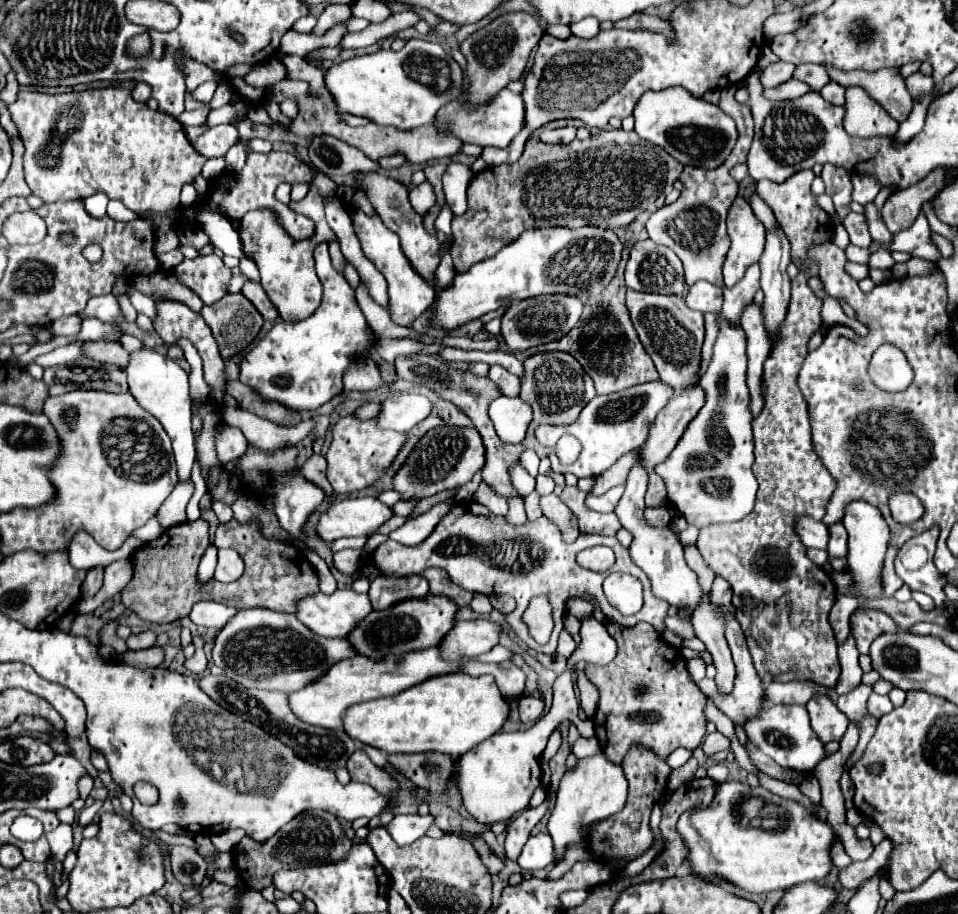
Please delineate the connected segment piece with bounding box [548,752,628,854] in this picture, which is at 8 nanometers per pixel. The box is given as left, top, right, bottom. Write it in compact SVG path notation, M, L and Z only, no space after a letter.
M598 752L590 758L580 758L576 766L562 776L556 794L556 804L548 820L548 832L554 842L554 854L556 848L566 848L568 844L582 842L582 830L586 826L620 812L626 802L626 790L628 782L624 778L622 768L610 762L606 754Z

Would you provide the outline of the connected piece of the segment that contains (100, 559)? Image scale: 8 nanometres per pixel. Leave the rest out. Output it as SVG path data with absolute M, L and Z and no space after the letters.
M78 530L72 536L72 542L68 548L70 548L72 566L80 570L90 570L94 566L108 566L110 562L128 559L136 554L134 550L138 550L140 546L144 546L144 542L132 536L116 551L102 550L102 546L98 546L96 540L86 530Z

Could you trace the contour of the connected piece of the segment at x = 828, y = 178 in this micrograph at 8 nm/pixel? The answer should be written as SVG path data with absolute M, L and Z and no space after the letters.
M824 164L824 170L822 170L820 176L825 184L826 194L834 200L836 212L842 220L844 214L848 214L848 206L852 202L850 172L846 168L840 168L840 166Z

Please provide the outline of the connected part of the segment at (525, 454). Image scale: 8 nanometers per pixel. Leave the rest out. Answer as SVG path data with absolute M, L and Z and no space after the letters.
M524 448L524 450L522 450L520 462L522 462L522 466L524 466L532 476L538 476L538 464L540 464L540 458L538 458L538 454L536 454L532 448Z

